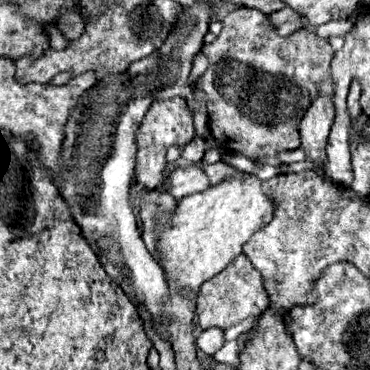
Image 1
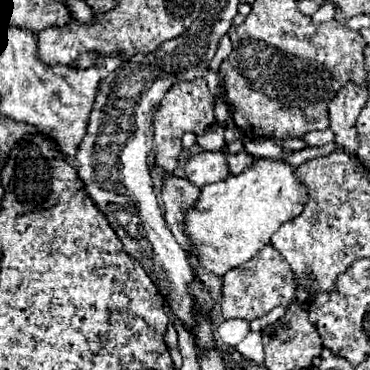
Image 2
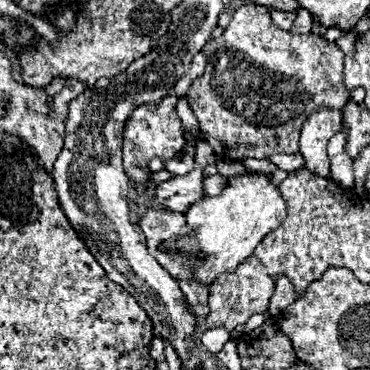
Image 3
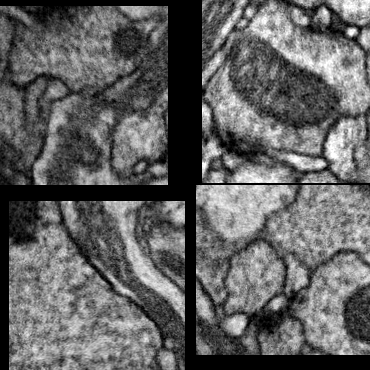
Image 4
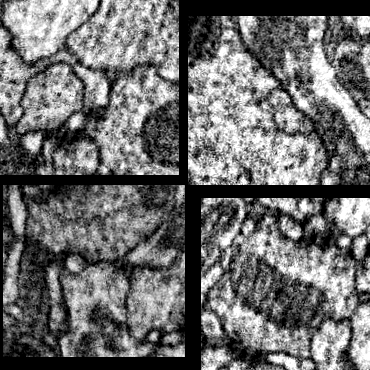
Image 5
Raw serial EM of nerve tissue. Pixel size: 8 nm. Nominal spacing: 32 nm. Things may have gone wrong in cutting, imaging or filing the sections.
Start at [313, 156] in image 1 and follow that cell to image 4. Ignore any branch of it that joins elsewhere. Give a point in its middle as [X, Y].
[349, 134]

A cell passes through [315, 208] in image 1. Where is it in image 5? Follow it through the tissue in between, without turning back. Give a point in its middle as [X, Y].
[136, 21]

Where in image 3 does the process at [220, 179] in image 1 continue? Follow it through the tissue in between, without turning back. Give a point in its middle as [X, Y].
[213, 184]

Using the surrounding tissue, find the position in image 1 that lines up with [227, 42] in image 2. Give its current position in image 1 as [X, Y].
[201, 60]

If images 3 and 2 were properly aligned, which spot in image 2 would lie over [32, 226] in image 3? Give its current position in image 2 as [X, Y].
[51, 210]

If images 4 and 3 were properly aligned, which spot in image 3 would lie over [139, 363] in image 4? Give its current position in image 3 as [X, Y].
[131, 353]

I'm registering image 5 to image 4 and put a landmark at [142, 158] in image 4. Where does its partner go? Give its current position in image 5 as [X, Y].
[158, 326]

